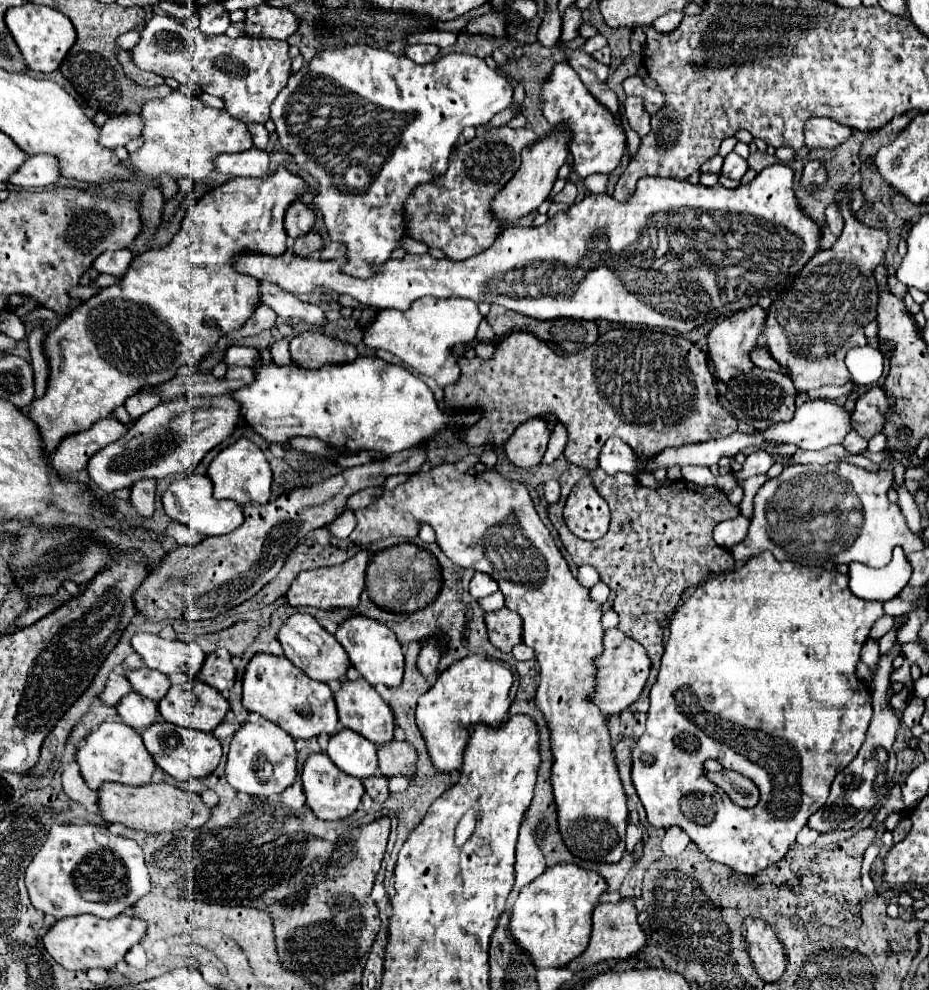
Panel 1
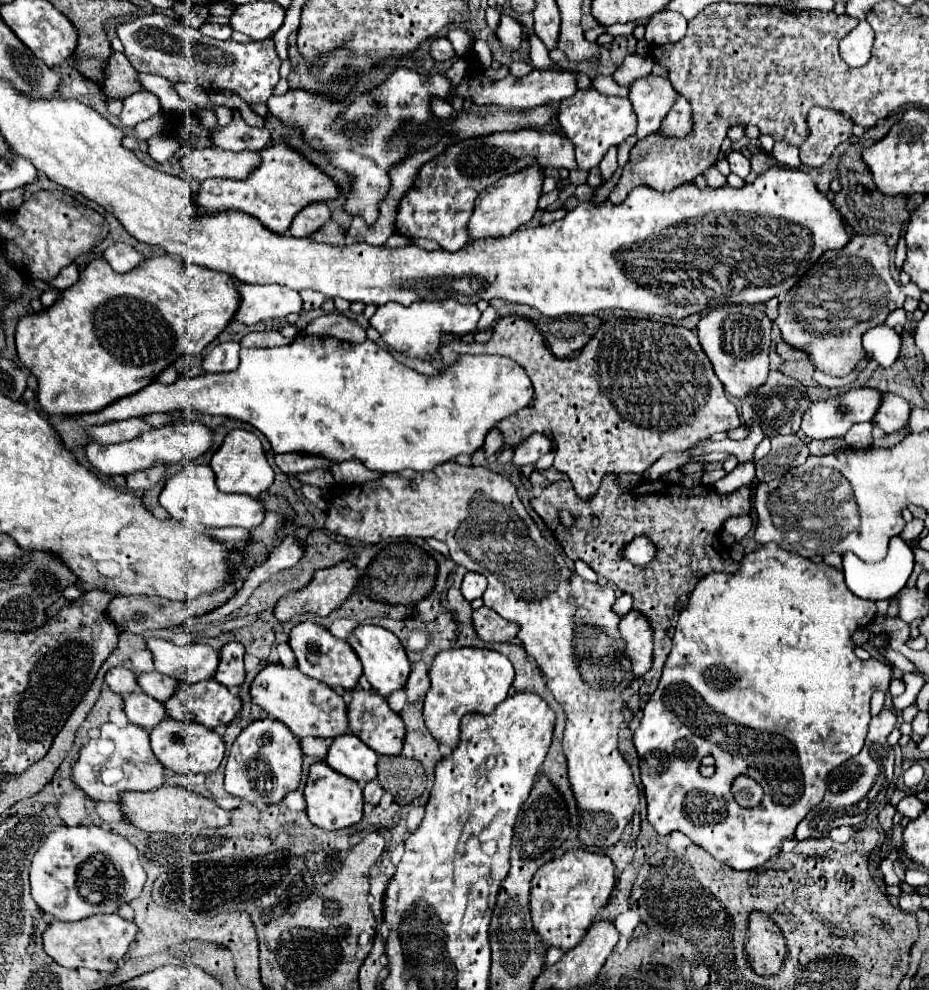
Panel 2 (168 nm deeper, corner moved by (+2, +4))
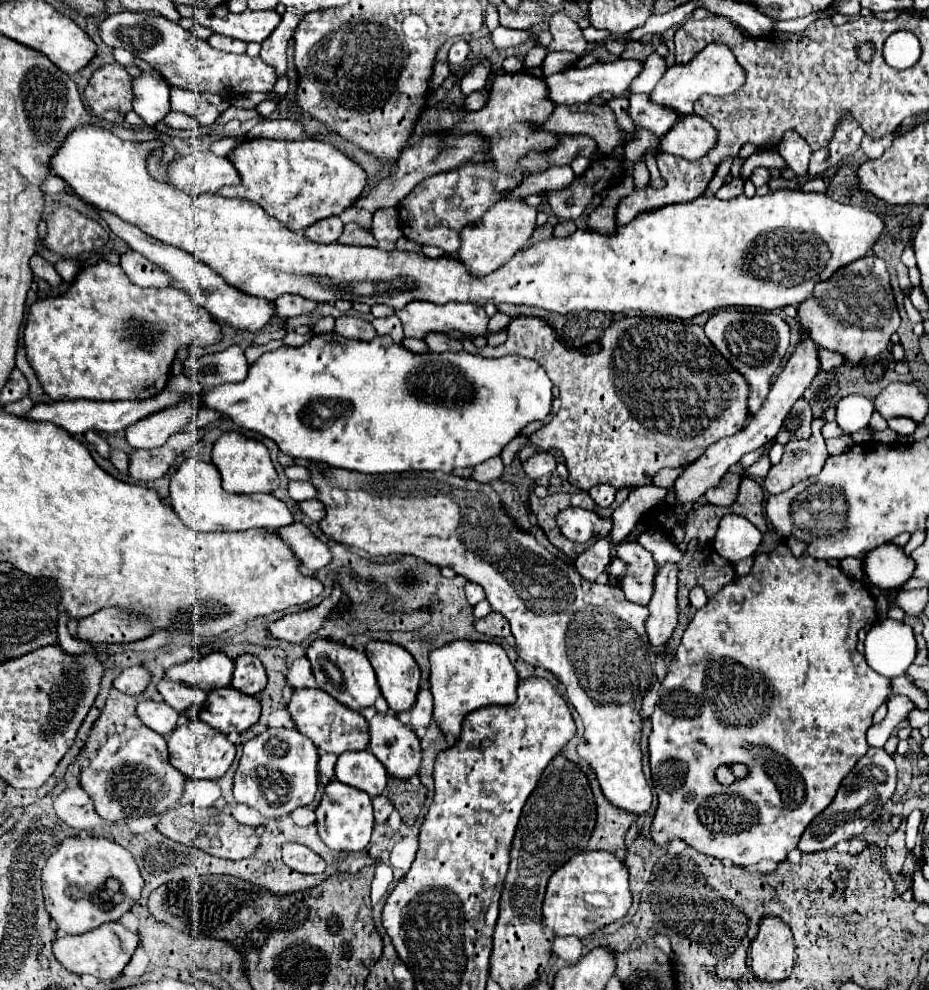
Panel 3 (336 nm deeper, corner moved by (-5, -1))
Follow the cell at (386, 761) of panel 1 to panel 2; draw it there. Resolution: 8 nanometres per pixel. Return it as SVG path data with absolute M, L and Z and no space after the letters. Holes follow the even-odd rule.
M379 757L377 763L381 787L393 795L395 803L409 805L425 791L425 769L415 759L399 757Z

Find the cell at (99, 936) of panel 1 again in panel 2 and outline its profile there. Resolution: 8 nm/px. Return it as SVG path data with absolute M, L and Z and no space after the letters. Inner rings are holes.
M113 913L113 915L93 915L77 923L53 921L43 933L43 943L47 955L53 957L57 963L61 963L61 967L73 967L73 969L85 967L113 973L117 969L117 961L127 953L129 945L135 941L135 935L137 925Z

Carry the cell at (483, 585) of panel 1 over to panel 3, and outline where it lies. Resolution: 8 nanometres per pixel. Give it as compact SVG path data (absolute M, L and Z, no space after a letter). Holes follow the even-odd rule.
M466 582L464 590L466 590L466 598L468 598L468 602L470 602L472 606L474 606L474 604L478 604L480 600L484 600L484 598L486 598L484 588L482 588L480 584L476 584L476 582Z

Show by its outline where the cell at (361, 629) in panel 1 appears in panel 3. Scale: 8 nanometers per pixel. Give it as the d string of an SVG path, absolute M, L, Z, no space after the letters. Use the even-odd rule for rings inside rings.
M370 640L366 644L366 656L370 660L370 664L374 666L376 678L378 678L378 686L382 696L386 698L388 706L392 712L404 712L410 710L414 700L416 700L416 692L418 692L418 682L420 682L420 668L416 664L416 660L412 658L412 654L402 648L400 644L392 644L392 642L380 642L380 640Z

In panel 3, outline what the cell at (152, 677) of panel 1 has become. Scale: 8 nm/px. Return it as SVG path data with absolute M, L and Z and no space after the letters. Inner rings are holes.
M168 678L160 680L158 692L162 694L164 702L168 706L172 706L176 712L186 712L192 706L198 708L206 702L206 696L208 696L200 688L194 688L194 686L188 686L188 684L178 684L178 682L172 682Z

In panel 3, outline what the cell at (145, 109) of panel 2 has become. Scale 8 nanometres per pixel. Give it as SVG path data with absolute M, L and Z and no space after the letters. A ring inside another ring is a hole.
M148 72L134 78L132 106L146 126L156 126L170 112L168 100L170 100L170 88L164 82L164 78Z

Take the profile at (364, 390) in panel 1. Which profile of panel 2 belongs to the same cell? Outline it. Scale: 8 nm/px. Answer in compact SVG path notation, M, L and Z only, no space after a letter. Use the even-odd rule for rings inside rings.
M297 337L293 343L289 345L281 345L281 347L269 347L269 349L241 349L241 363L235 371L231 373L205 373L193 379L177 379L171 385L163 385L159 381L153 381L151 385L147 385L145 389L141 389L139 393L133 393L129 397L117 399L113 405L107 405L101 413L89 413L85 417L79 417L79 421L87 427L93 425L105 425L105 423L113 423L113 421L121 421L121 419L133 419L133 417L145 417L151 413L167 413L167 411L177 411L177 409L191 409L191 411L199 411L199 413L209 413L209 415L225 415L231 419L239 419L245 421L249 425L253 425L255 429L259 429L271 443L275 453L305 453L305 455L319 455L325 457L329 461L361 461L367 469L371 471L379 471L379 473L387 473L387 471L401 471L401 469L415 469L415 471L429 471L435 469L437 465L451 461L459 455L473 455L477 449L483 447L485 443L485 435L503 419L509 417L513 413L517 413L519 409L527 407L533 399L533 383L529 381L529 375L525 373L525 369L521 369L521 365L515 365L513 359L509 357L501 357L501 355L465 355L461 359L457 359L451 367L439 371L435 377L417 373L405 365L401 365L387 349L381 349L375 341L365 339L363 343L349 343L349 341L341 341L335 337Z

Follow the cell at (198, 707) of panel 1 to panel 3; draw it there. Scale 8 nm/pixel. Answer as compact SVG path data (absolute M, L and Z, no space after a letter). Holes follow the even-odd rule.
M216 688L208 694L200 720L222 734L244 732L260 718L260 702L256 696L246 696L236 688Z

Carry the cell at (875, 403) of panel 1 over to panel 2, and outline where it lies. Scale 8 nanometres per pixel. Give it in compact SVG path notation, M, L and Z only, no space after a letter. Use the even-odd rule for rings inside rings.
M887 393L883 403L881 403L881 409L877 411L873 421L885 433L893 433L893 431L903 429L909 423L909 415L911 415L909 403L905 399L901 399L901 397L893 395L893 393Z

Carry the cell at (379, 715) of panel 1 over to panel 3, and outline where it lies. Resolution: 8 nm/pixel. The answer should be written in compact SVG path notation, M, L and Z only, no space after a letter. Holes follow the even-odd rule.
M376 712L368 722L370 752L386 766L388 774L410 778L420 768L420 740L396 714Z

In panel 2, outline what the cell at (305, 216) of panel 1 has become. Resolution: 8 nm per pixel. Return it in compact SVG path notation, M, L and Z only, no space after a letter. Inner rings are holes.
M313 203L313 205L309 205L309 207L305 207L303 211L297 213L297 217L291 223L289 233L293 237L309 237L321 225L325 225L325 221L329 217L331 217L331 211L329 211L327 203Z

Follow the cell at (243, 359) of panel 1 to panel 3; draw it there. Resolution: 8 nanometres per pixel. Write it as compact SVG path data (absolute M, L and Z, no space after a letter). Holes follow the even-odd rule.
M230 346L218 354L206 354L202 358L188 358L182 374L196 380L204 390L226 384L240 382L246 378L248 362L240 346Z

